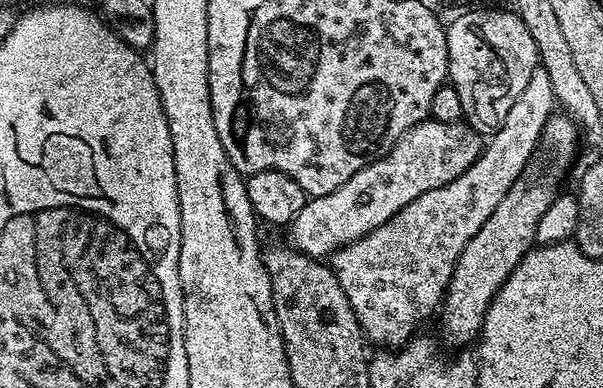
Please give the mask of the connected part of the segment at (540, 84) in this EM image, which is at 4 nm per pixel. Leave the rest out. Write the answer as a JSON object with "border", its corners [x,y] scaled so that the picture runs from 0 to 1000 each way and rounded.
{"border":[[[891,170],[879,191],[879,211],[872,211],[872,232],[859,242],[852,273],[839,291],[839,304],[831,314],[829,327],[808,353],[793,410],[773,436],[753,469],[740,479],[726,479],[720,490],[706,490],[687,521],[667,531],[660,552],[653,552],[633,582],[614,593],[604,608],[579,629],[569,629],[561,647],[547,662],[551,704],[561,716],[574,768],[580,768],[580,789],[597,832],[597,848],[604,853],[605,869],[617,876],[637,902],[655,902],[675,887],[685,866],[692,863],[697,832],[710,812],[728,796],[736,750],[743,745],[746,706],[753,706],[753,686],[760,675],[760,655],[799,593],[806,562],[819,552],[819,539],[833,510],[839,510],[839,490],[852,479],[862,456],[871,451],[876,420],[882,399],[896,381],[896,358],[902,343],[902,327],[910,302],[919,294],[924,276],[919,222],[912,222],[912,191],[897,170]]]}

